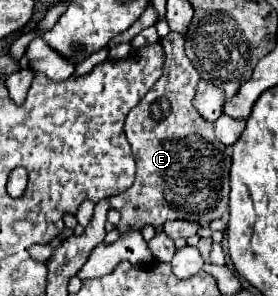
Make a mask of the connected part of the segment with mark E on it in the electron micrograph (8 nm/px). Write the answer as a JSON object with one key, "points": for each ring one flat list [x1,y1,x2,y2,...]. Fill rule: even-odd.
{"points":[[170,32,168,38,160,40,166,62,164,62,164,74,162,78,150,88,150,92,134,106,124,124,124,134,132,146,134,158,136,158,136,180,130,186,130,190,122,192,120,196,108,198,112,208,116,208,122,218,118,222,120,234,128,230,142,230,144,226,162,226,168,220,188,220,196,222,200,226,208,226,212,220,224,218,228,212,228,192,230,192,230,164,232,158,226,154,226,146,214,136,214,124,206,122,198,110,194,110,192,98,196,94,196,86,200,80,200,74,190,64,186,52,184,52,184,38,180,34]]}

